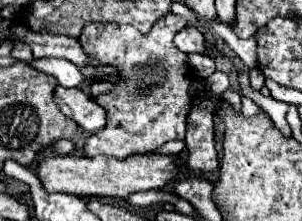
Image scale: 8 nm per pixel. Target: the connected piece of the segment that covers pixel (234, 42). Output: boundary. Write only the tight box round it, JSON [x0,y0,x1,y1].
[215,23,263,69]

